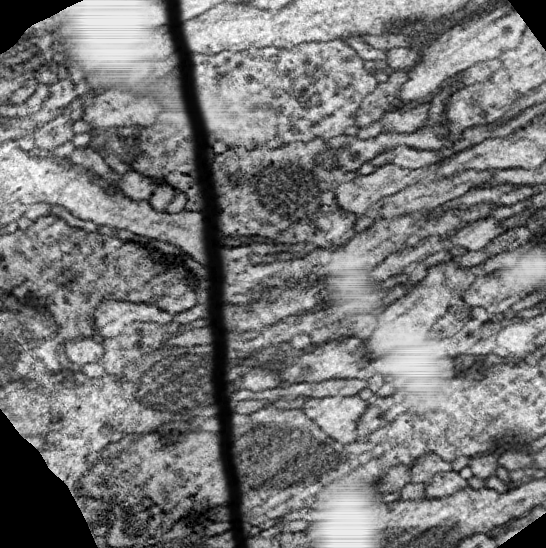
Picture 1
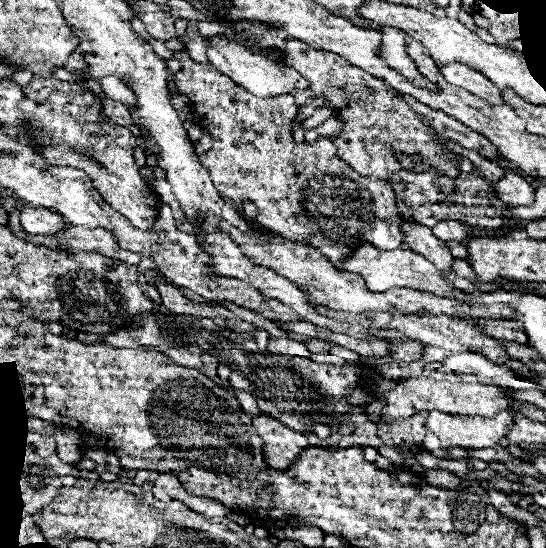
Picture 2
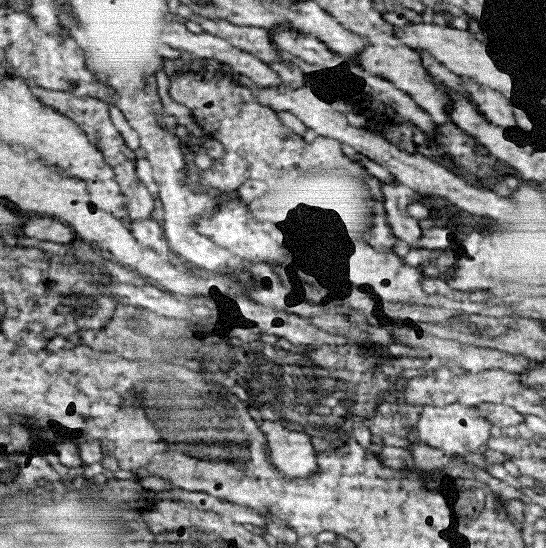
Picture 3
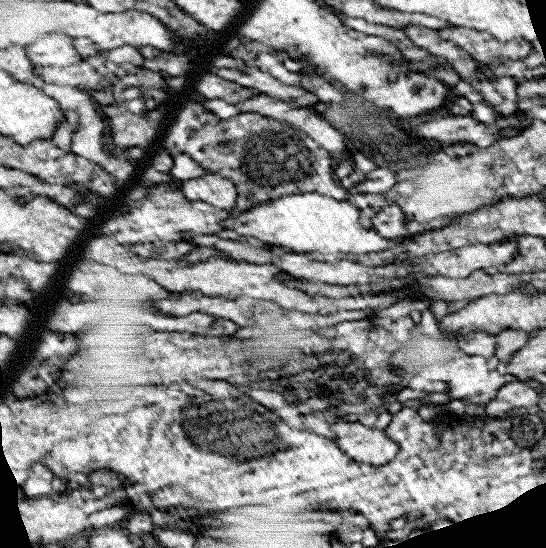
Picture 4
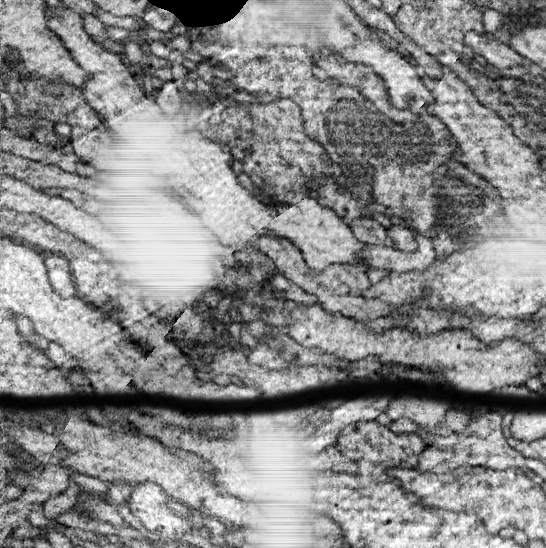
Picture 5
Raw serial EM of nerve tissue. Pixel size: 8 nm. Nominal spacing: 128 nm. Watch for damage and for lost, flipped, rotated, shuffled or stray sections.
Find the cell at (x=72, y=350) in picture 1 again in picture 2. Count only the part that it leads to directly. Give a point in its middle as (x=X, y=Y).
(x=36, y=222)

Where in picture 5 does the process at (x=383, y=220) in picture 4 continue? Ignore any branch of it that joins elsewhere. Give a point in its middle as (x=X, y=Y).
(x=378, y=257)

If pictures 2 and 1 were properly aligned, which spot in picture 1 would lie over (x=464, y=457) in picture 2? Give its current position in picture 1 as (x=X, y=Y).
(x=513, y=319)

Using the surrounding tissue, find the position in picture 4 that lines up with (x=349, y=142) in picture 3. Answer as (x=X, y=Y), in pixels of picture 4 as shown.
(x=279, y=107)

